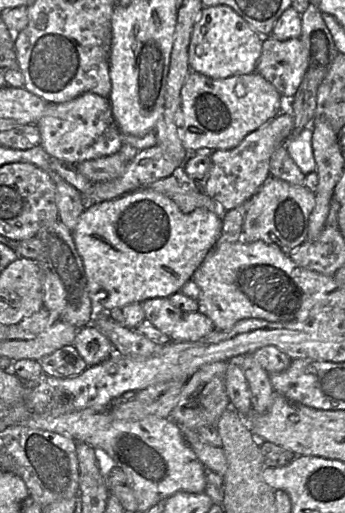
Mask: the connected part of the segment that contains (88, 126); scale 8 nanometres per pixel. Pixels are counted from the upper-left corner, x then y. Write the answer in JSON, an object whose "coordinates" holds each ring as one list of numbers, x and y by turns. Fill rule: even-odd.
{"coordinates":[[84,93,70,101,63,103,50,103,36,124,40,132,40,146,51,158,78,164,86,160,97,159,119,152,123,145,123,135,120,132,112,114,108,98,103,98,94,93]]}

